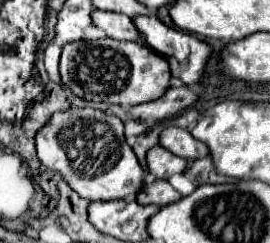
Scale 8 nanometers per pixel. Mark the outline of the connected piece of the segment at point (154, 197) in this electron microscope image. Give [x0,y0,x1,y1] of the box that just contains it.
[137,179,181,207]

